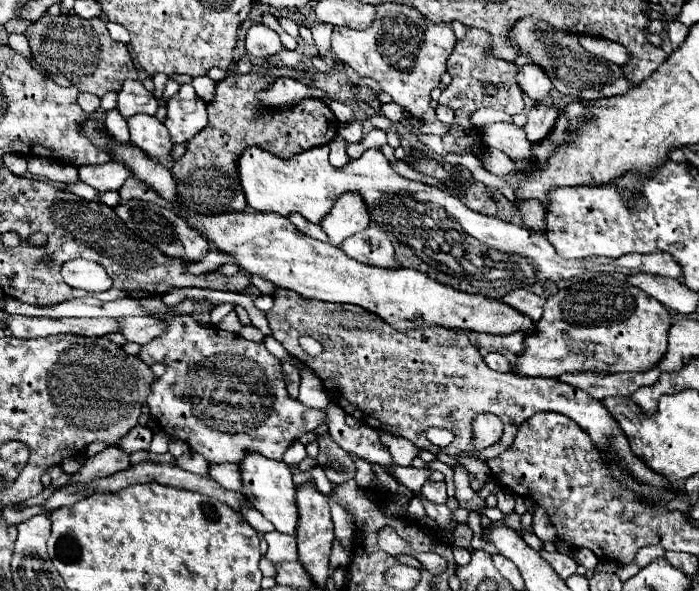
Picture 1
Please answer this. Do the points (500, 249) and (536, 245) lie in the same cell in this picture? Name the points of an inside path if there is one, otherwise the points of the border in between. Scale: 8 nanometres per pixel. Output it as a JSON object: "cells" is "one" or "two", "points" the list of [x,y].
{"cells":"one","points":[[518,248]]}

